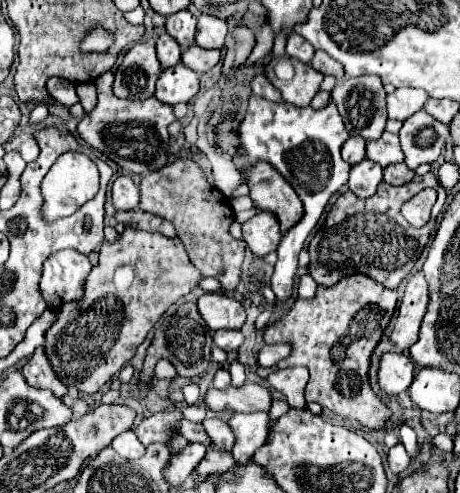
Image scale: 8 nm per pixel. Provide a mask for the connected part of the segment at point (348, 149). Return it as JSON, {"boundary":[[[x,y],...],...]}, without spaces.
{"boundary":[[[351,136],[343,148],[341,148],[341,154],[343,154],[343,160],[349,162],[349,164],[357,164],[365,158],[365,140],[359,138],[359,136]]]}

